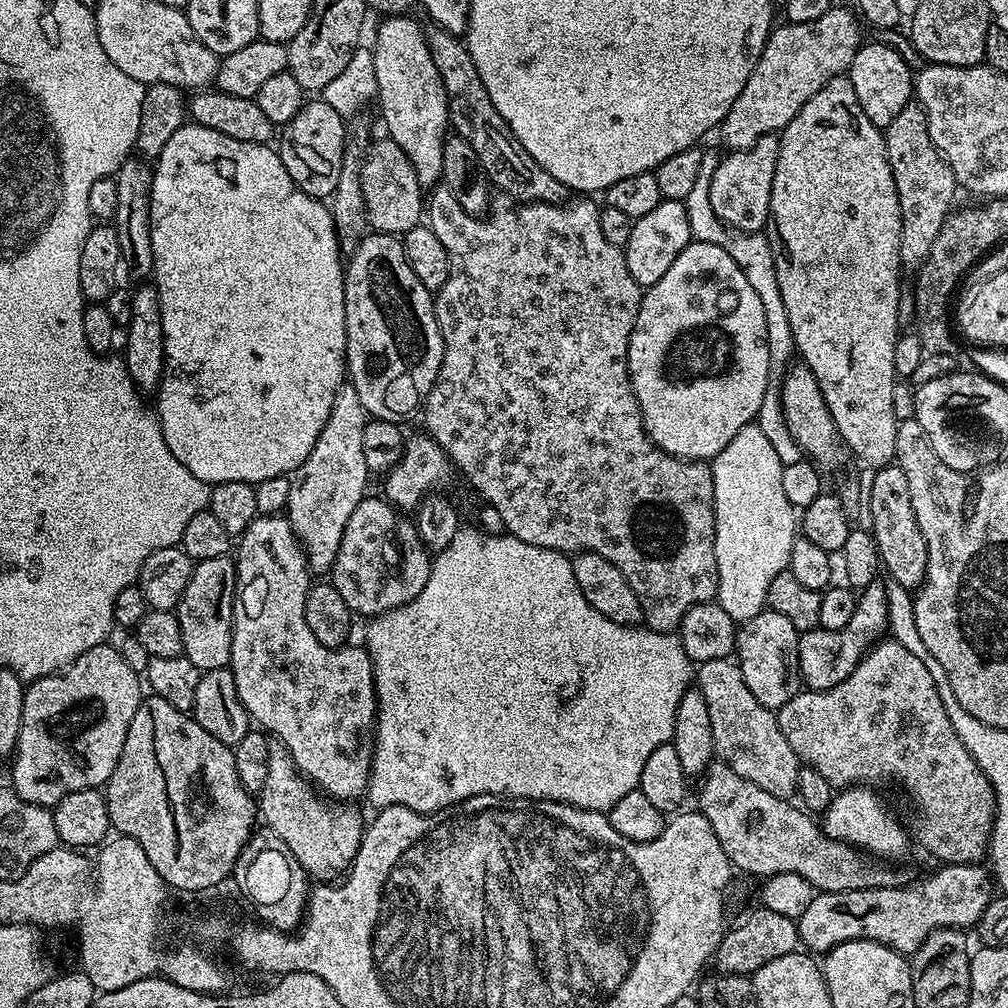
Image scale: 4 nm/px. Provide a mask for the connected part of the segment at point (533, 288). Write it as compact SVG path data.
M448 188L431 189L426 200L426 223L442 241L446 258L450 258L450 274L446 286L434 296L444 353L434 386L424 399L422 417L428 427L425 428L427 435L438 442L455 471L468 479L487 507L498 510L498 518L502 518L507 535L530 542L530 546L542 546L555 552L602 554L602 558L614 562L614 566L622 570L626 582L630 582L640 603L643 623L653 632L675 633L685 612L696 604L707 604L716 599L718 558L714 558L714 478L705 461L679 460L677 456L663 452L646 434L628 373L630 334L638 318L642 289L626 266L621 245L606 242L600 225L600 208L592 200L595 199L572 198L562 204L517 203L512 206L516 208L493 207L487 218L481 218L462 210L458 198L454 198Z

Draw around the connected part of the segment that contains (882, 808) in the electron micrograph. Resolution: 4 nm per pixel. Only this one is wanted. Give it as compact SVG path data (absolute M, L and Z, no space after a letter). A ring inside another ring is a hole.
M849 786L837 791L822 813L822 831L831 840L841 840L844 844L855 846L873 857L896 862L899 861L896 860L899 856L908 852L910 832L900 825L899 818L875 792L870 786Z

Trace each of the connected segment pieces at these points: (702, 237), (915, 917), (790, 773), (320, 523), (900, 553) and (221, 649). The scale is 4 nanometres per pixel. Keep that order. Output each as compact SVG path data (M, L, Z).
M711 150L705 151L702 166L698 169L698 179L694 181L690 194L684 199L686 218L690 218L692 239L698 242L710 242L714 246L722 246L722 250L726 250L726 254L730 254L730 258L734 258L734 262L738 262L742 274L746 274L746 282L750 282L750 286L754 286L754 294L758 294L758 298L762 302L762 314L766 314L766 338L770 350L772 376L780 378L793 363L796 343L790 334L790 318L786 318L786 306L782 306L782 290L778 290L774 254L770 250L770 242L763 231L739 232L737 228L729 228L727 224L723 224L713 214L708 191L710 190L710 178L714 174L717 163L718 156L715 156Z
M944 864L932 872L928 880L898 888L859 888L849 892L822 892L813 895L810 906L796 920L800 944L809 953L823 954L835 944L851 940L873 940L882 946L890 946L896 952L911 954L929 934L939 928L971 929L982 918L986 906L994 899L994 880L987 867L975 864Z
M735 659L711 660L699 665L694 676L702 698L706 698L706 710L710 710L710 726L714 734L715 755L723 764L730 766L734 774L742 774L746 782L754 782L754 786L762 786L762 790L775 796L791 797L796 791L798 774L802 767L800 759L790 750L790 742L782 734L776 721L773 709L762 706L754 694L750 694L750 686L746 686L746 678L742 678L742 670Z
M350 386L341 388L330 418L326 418L326 426L322 426L322 434L318 434L318 442L314 442L314 450L310 450L310 458L291 473L286 515L304 547L308 567L313 573L331 573L338 546L342 546L342 534L346 534L346 522L350 522L354 506L358 506L369 491L370 473L366 453L362 451L362 430L369 419L356 391Z
M895 462L887 464L885 468L877 468L871 473L872 485L866 488L866 516L872 519L870 531L874 542L878 546L880 563L885 573L903 588L915 590L924 582L926 574L926 538L922 538L922 530L918 530L918 518L914 518L914 506L910 506L910 485L906 483L906 474Z
M231 555L195 561L190 582L175 606L182 630L184 656L201 673L229 667L232 658L232 623L236 605L236 561Z

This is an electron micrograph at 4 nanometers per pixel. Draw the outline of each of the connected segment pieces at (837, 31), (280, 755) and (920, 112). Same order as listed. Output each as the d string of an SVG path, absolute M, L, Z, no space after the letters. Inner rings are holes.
M834 6L814 22L797 24L784 22L781 23L781 28L780 25L773 27L768 35L766 46L758 58L758 66L754 66L754 74L750 74L746 86L742 86L742 94L734 98L734 106L730 106L726 118L718 126L718 133L720 132L721 138L724 139L725 149L741 152L754 146L754 142L758 142L760 136L783 132L784 127L798 114L798 110L806 106L806 102L810 102L810 98L814 98L814 94L818 94L818 90L822 90L822 86L826 86L830 78L847 73L854 62L854 54L862 43L862 37L860 37L862 24L857 13L852 12L847 12L840 6Z
M269 739L267 749L269 771L258 793L258 812L263 823L265 820L275 837L298 858L309 877L332 878L335 872L347 873L360 849L366 816L364 820L355 803L337 802L313 791L309 781L300 776L292 755L280 740Z
M910 102L883 129L886 142L886 158L894 174L894 186L898 190L898 206L902 210L902 234L900 235L901 265L919 266L930 254L934 238L942 230L944 220L953 211L952 199L958 193L958 185L944 156L934 146L930 130L926 126L926 114L919 103Z

